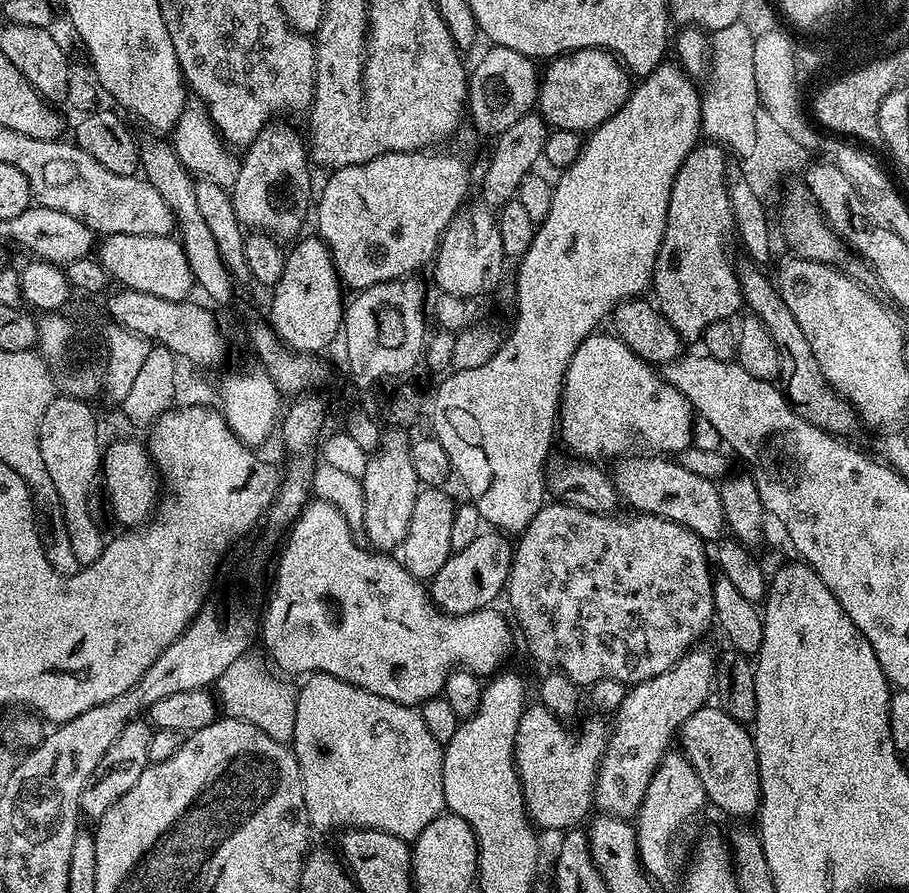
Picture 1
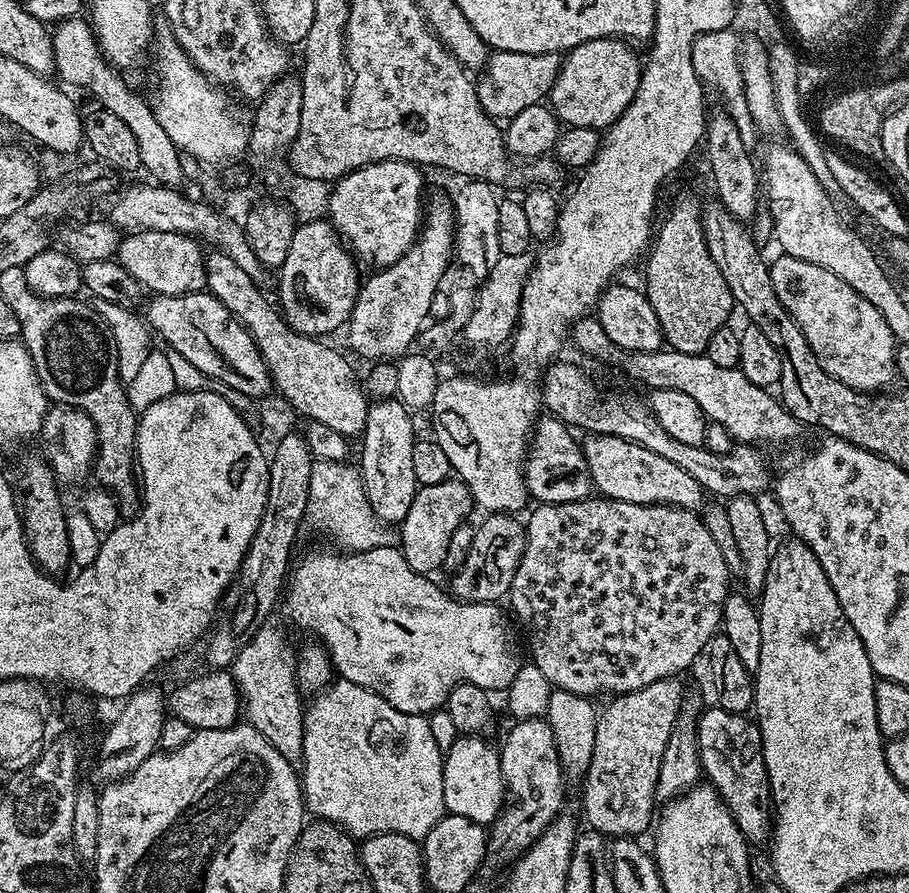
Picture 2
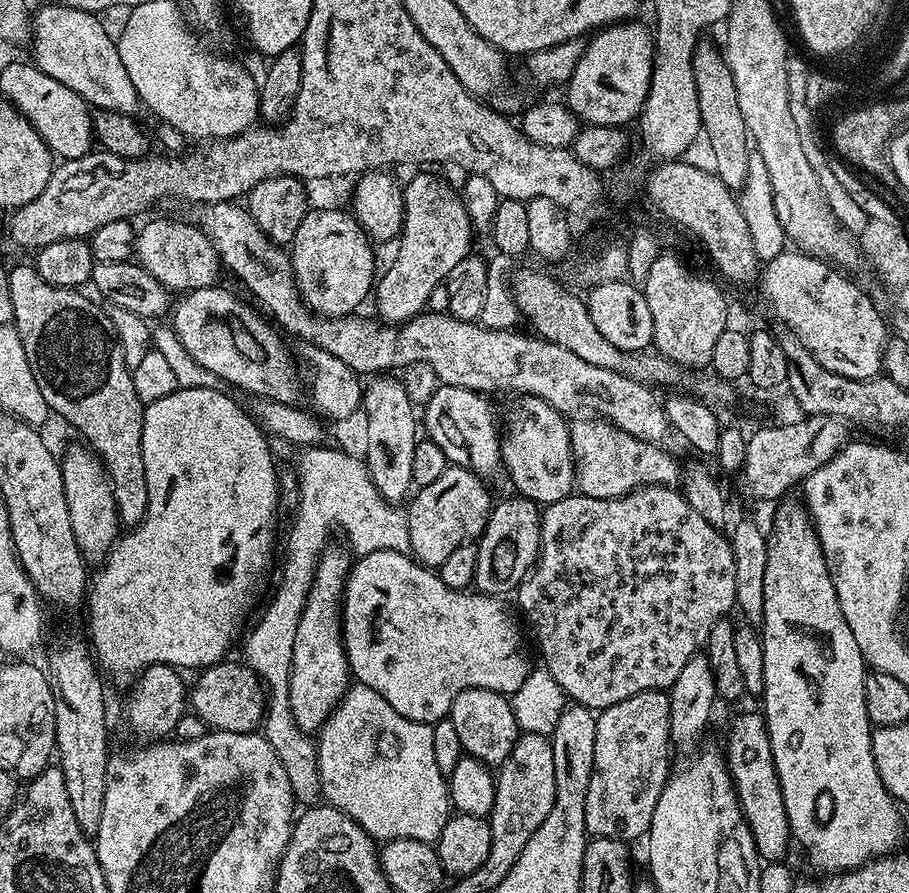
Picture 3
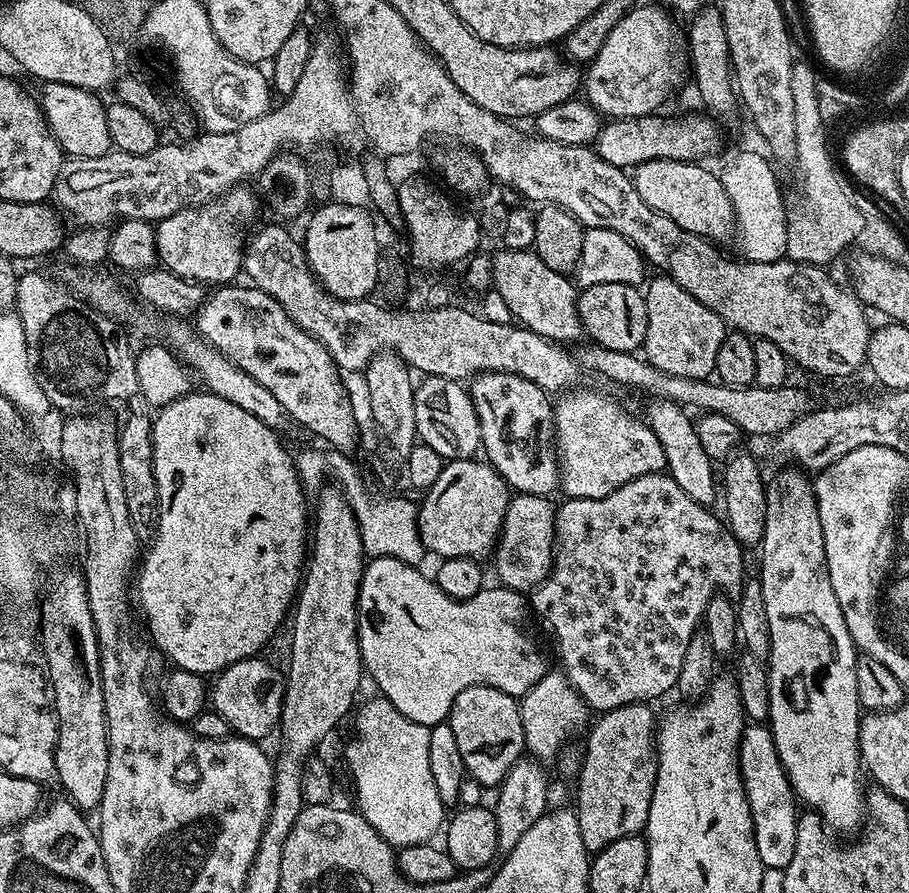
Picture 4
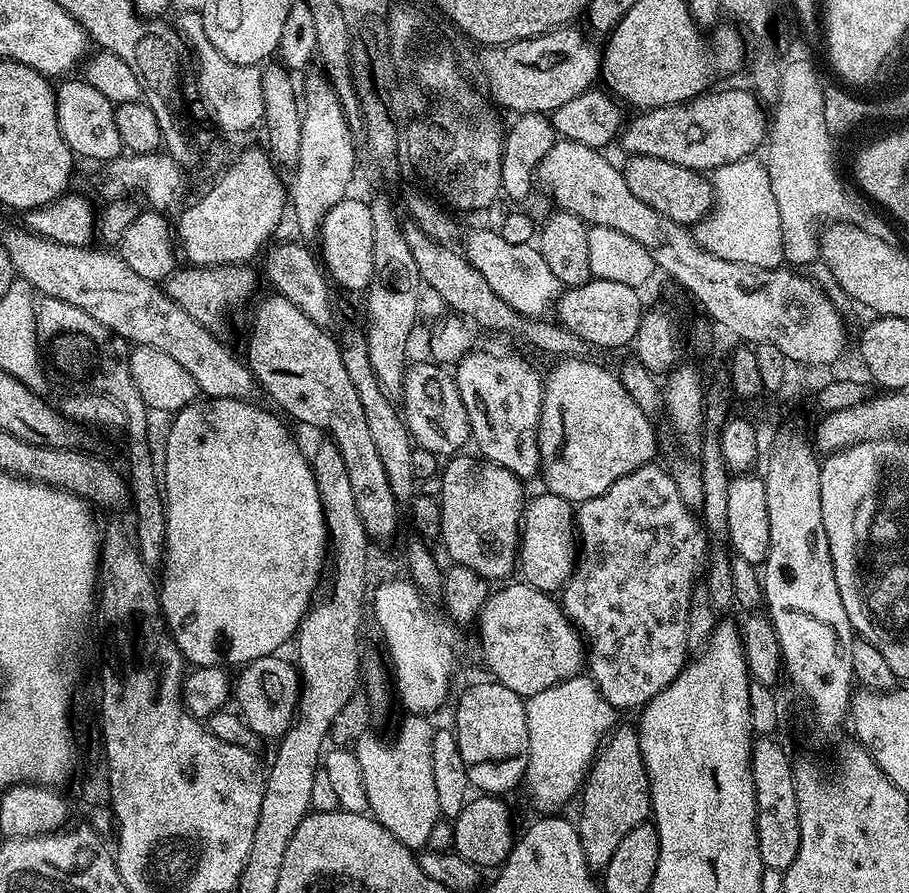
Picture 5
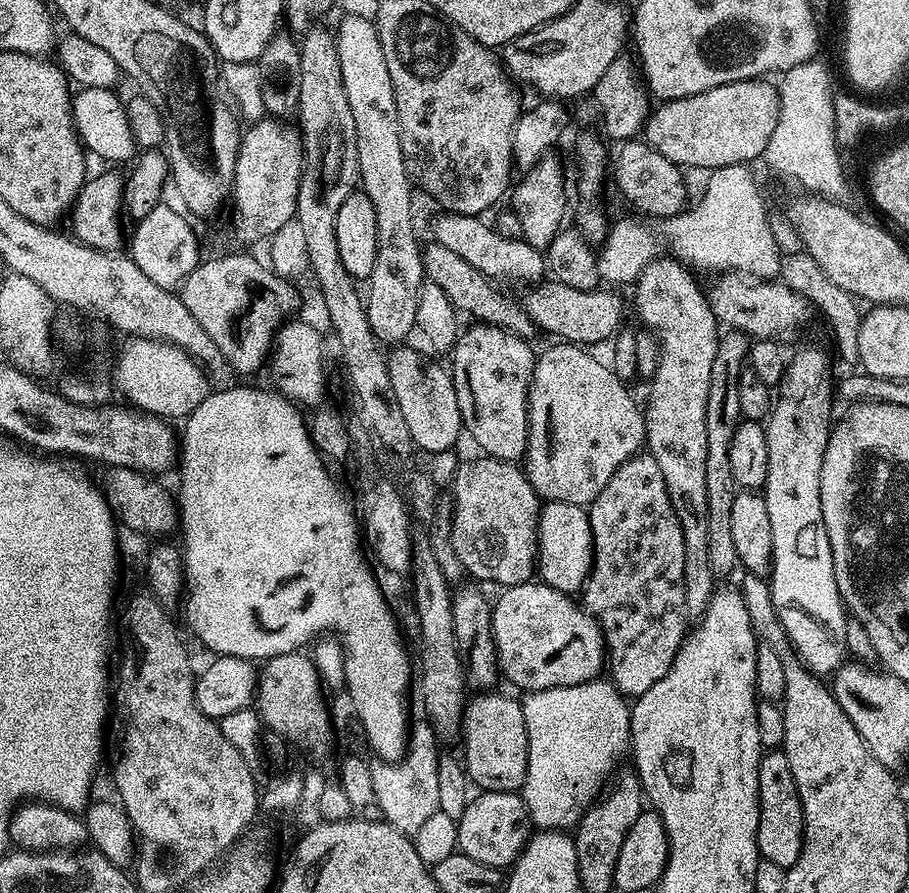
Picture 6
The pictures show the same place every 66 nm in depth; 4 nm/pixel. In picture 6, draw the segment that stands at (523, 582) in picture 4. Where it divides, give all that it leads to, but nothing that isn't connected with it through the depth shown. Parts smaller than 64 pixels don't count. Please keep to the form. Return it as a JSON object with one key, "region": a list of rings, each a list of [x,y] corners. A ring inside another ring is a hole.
{"region":[[[547,501],[540,510],[536,550],[539,579],[559,592],[579,593],[592,569],[592,531],[588,521],[588,508],[583,504]]]}

